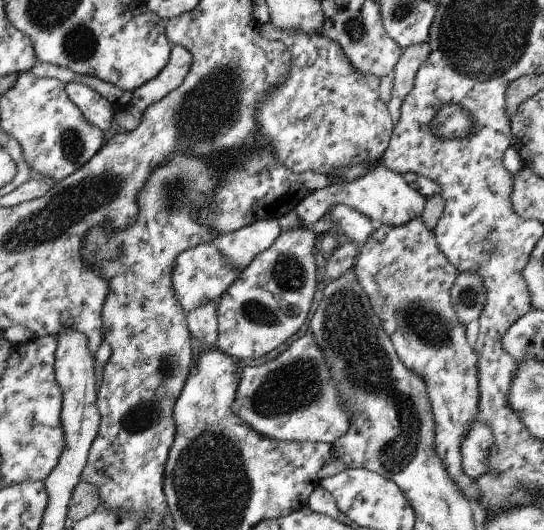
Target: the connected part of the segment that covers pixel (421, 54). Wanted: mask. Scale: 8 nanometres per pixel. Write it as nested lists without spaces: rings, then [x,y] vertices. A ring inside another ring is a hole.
[[[428,41],[423,44],[414,44],[403,49],[404,54],[397,61],[391,77],[394,82],[391,100],[388,102],[388,111],[393,123],[393,132],[400,121],[401,109],[405,99],[413,90],[416,74],[421,65],[430,57],[432,50]]]

